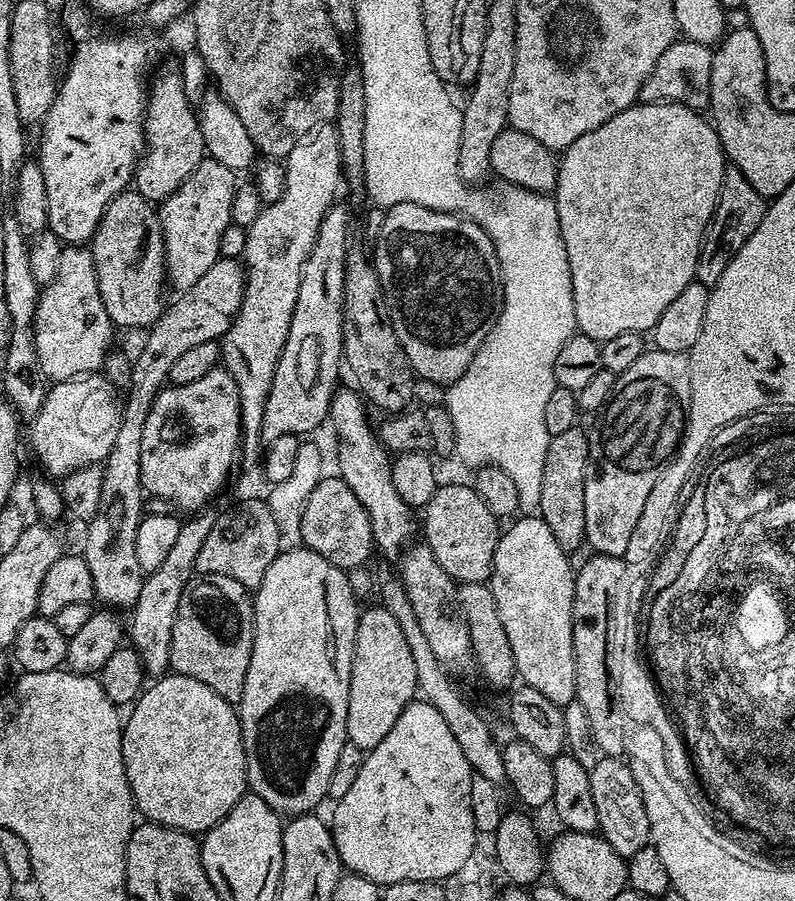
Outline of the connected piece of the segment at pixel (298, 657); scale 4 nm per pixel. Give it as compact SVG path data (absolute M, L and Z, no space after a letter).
M297 546L281 551L280 555L270 562L270 570L266 570L266 578L254 589L254 631L252 634L252 653L250 666L246 670L246 682L242 690L242 698L238 705L240 717L240 733L244 739L244 753L248 767L248 786L251 791L257 792L275 812L285 817L303 816L316 810L320 803L325 803L330 774L334 774L334 765L338 762L338 754L342 746L348 743L346 730L346 710L350 698L350 670L354 658L354 638L356 627L360 621L361 609L356 608L357 593L352 590L349 573L345 569L334 566L322 558L322 554L312 552L310 549Z

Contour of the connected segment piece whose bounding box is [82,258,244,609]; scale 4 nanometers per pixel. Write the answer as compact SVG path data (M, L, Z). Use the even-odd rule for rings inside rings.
M221 258L216 260L214 266L210 266L210 270L206 270L206 274L202 274L202 278L198 278L198 282L194 282L194 286L190 286L186 291L179 293L175 297L177 300L173 304L171 301L165 307L164 313L152 323L151 328L147 329L145 336L148 337L145 338L140 353L135 353L132 362L132 379L130 387L127 389L127 391L129 390L128 400L126 396L122 404L118 435L114 437L114 446L110 446L110 454L104 459L102 465L104 477L102 478L100 508L96 512L96 517L87 521L88 533L84 536L84 549L82 549L86 566L90 566L90 578L94 578L95 599L104 603L101 605L111 606L113 609L124 607L127 609L135 604L146 575L142 566L138 566L134 541L138 535L138 526L146 512L144 509L146 496L142 491L140 471L142 470L142 434L146 426L146 418L150 414L150 406L156 401L160 389L169 383L170 370L185 350L191 350L194 346L199 346L201 342L219 341L226 335L238 314L243 297L243 263L239 259L226 260Z

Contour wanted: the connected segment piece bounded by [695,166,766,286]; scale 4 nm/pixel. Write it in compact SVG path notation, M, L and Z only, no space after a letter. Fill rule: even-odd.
M731 166L725 167L722 174L722 190L720 200L716 203L716 209L712 215L712 222L704 232L704 241L700 247L700 261L696 267L695 283L709 286L722 278L722 270L736 256L736 252L758 230L766 211L766 197L758 194L750 182L746 182L746 174L742 170Z

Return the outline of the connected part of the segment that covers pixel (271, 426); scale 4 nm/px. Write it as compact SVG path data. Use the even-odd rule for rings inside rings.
M333 206L329 208L328 212L322 218L322 226L318 230L318 238L314 242L314 250L310 250L310 258L306 258L306 266L302 266L302 282L298 286L298 302L294 306L294 314L290 318L290 334L286 338L284 349L278 358L278 366L274 370L274 382L270 386L270 394L266 398L266 406L262 410L261 441L267 442L274 438L282 438L282 434L294 434L295 436L304 438L307 437L307 432L312 432L320 423L325 423L326 409L332 401L332 397L338 391L336 379L340 376L340 368L342 372L342 357L344 355L344 279L346 278L346 258L348 257L349 247L348 212L344 208Z

